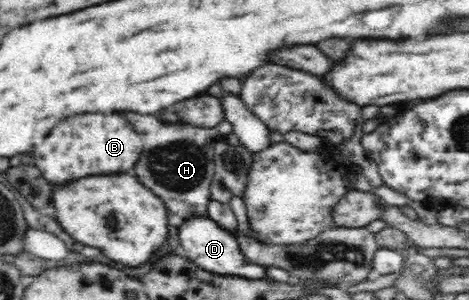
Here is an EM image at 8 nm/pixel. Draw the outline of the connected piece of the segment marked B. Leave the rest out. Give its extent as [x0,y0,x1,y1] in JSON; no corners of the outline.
[34,113,142,185]

